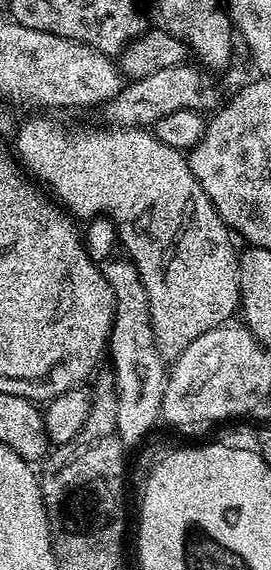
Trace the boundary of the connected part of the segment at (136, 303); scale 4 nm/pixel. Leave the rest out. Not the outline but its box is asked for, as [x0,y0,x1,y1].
[86,217,169,445]

